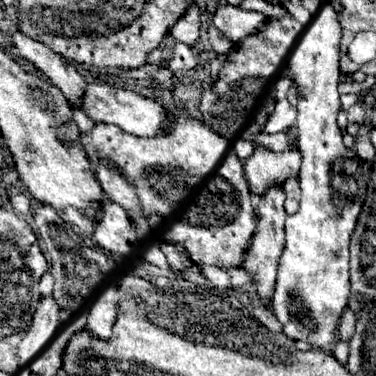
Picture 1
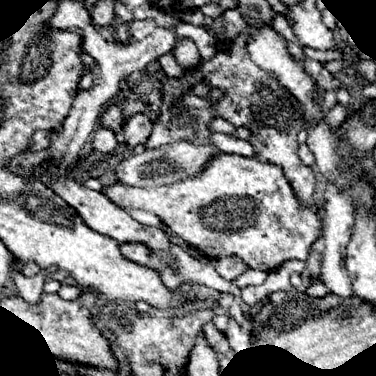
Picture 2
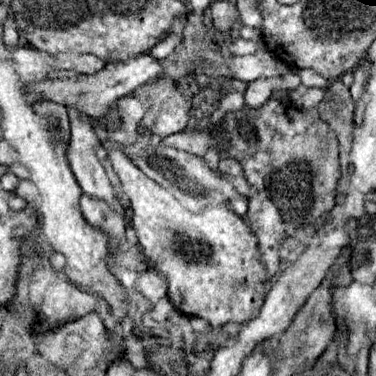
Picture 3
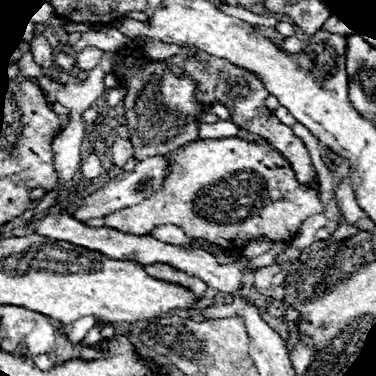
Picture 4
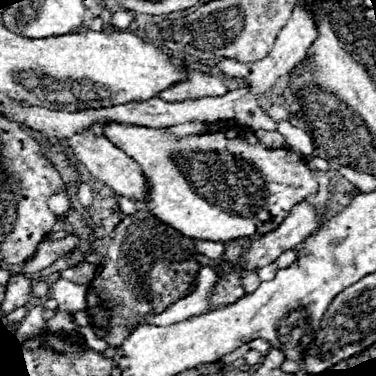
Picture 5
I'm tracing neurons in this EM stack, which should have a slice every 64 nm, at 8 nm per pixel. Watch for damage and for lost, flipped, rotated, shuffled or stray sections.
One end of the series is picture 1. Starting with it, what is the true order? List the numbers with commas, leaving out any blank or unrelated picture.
1, 5, 4, 2, 3

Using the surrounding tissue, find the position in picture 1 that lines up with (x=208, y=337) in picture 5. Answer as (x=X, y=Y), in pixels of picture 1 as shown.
(x=317, y=98)

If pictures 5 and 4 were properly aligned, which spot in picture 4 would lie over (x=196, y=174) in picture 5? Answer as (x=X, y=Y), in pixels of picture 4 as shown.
(x=195, y=200)

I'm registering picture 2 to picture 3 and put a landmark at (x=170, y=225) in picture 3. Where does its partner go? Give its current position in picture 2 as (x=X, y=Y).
(x=204, y=210)

